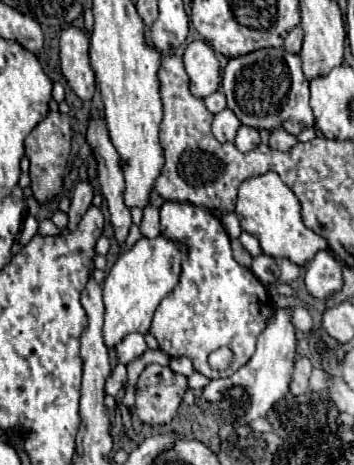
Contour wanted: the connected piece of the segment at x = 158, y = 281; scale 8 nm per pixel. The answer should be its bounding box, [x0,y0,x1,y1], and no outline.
[104,235,188,347]

